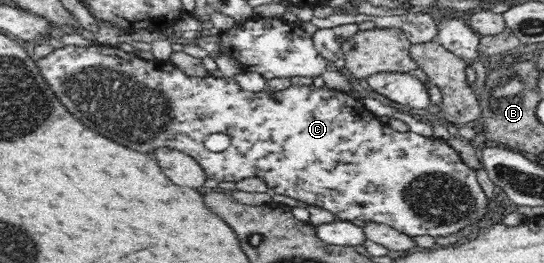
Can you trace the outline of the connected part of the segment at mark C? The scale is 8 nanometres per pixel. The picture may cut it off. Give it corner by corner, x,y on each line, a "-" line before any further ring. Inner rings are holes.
102,45
100,48
96,46
89,46
88,48
79,48
75,46
65,46
64,48
54,49
48,55
39,58
37,63
39,71
43,73
43,77
47,79
47,83
51,85
51,89
55,91
55,96
59,97
61,103
75,117
79,117
87,127
95,129
97,133
127,145
131,149
140,152
151,154
152,151
159,146
166,148
175,148
183,153
192,157
199,165
200,168
206,173
206,177
216,179
217,181
241,181
246,177
261,177
270,187
270,192
281,193
281,195
288,195
295,200
303,201
303,203
318,205
330,211
336,217
341,219
360,219
361,221
372,221
391,226
393,229
405,235
447,235
453,233
467,223
477,223
485,213
491,213
492,203
485,198
485,192
479,186
475,178
475,170
469,168
459,153
447,143
445,140
435,138
435,136
426,137
421,134
414,133
409,130
406,132
395,131
393,128
381,124
377,117
366,110
361,104
360,100
351,96
347,92
338,91
335,89
324,89
315,86
291,86
287,89
272,93
264,90
257,93
252,91
245,91
239,85
239,82
232,78
213,78
207,77
189,77
188,74
183,73
181,69
175,67
170,61
157,60
144,61
131,52
123,52
115,46
-
211,133
223,133
229,137
229,146
221,151
210,151
205,147
205,141

